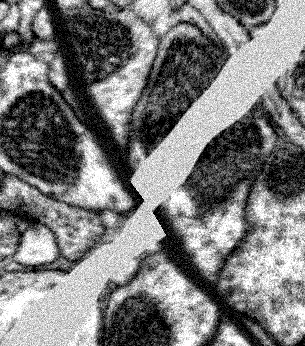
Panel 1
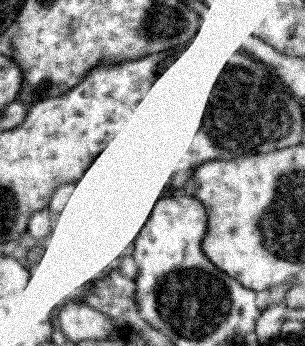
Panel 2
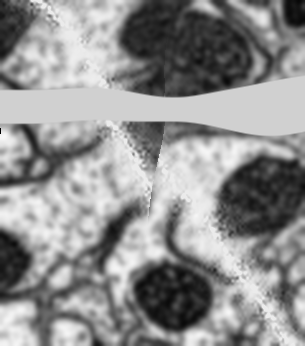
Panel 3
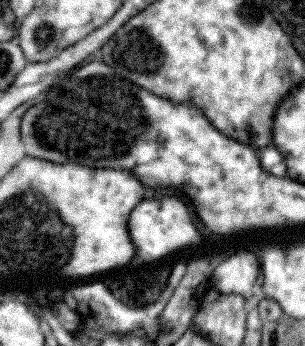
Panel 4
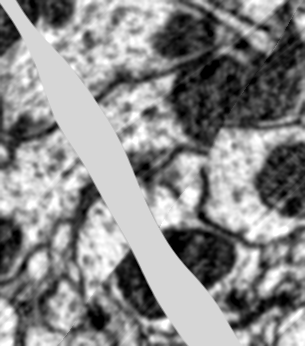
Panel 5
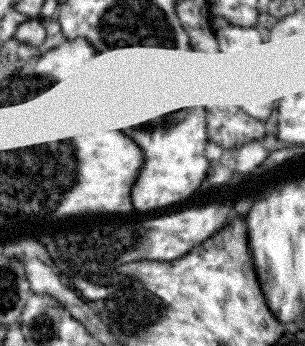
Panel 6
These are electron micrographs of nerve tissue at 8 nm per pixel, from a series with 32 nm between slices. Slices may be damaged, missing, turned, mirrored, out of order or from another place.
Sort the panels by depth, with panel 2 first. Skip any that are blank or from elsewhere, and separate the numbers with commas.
2, 5, 4, 1, 6, 3

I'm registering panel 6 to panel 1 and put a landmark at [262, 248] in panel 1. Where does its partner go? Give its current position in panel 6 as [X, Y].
[187, 272]

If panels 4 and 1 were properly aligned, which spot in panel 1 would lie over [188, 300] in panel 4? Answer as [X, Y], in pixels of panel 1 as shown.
[18, 198]

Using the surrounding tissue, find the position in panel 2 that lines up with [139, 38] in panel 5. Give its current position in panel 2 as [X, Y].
[113, 22]

